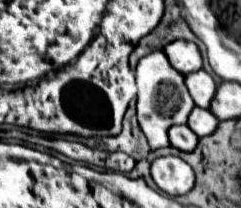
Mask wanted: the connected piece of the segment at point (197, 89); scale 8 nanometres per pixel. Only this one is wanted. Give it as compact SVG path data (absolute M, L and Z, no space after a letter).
M201 69L201 71L189 73L185 77L185 81L187 81L187 89L189 89L195 105L203 107L203 109L209 109L209 103L211 103L213 95L215 95L215 89L217 89L213 77L207 71Z

